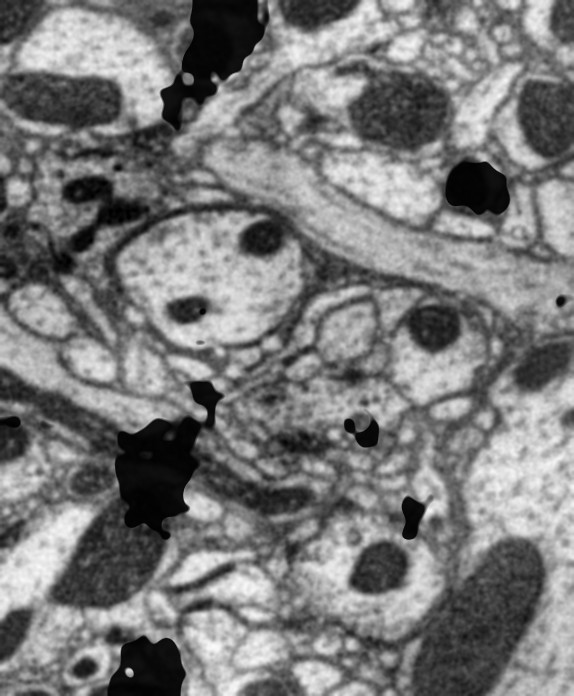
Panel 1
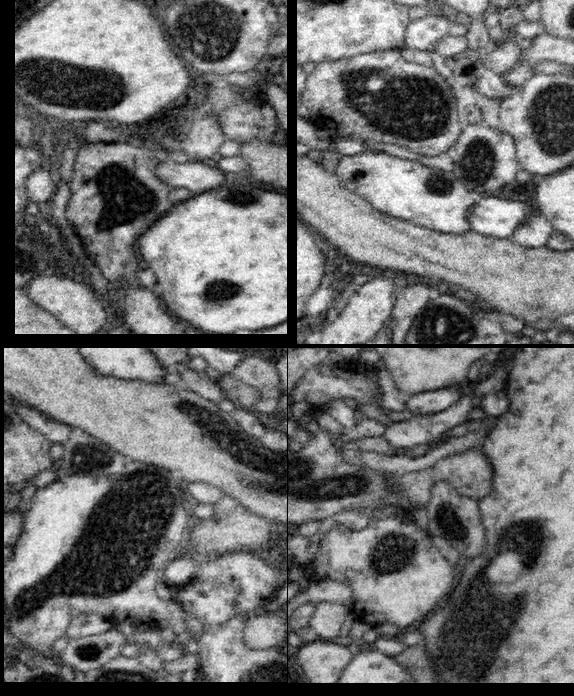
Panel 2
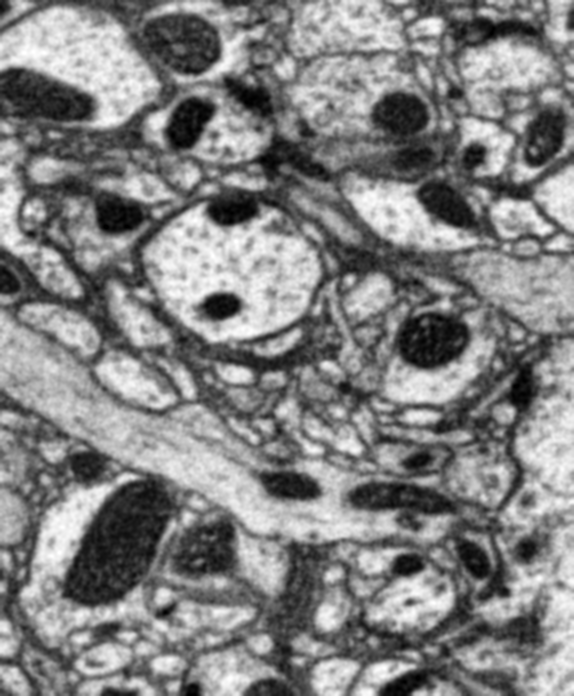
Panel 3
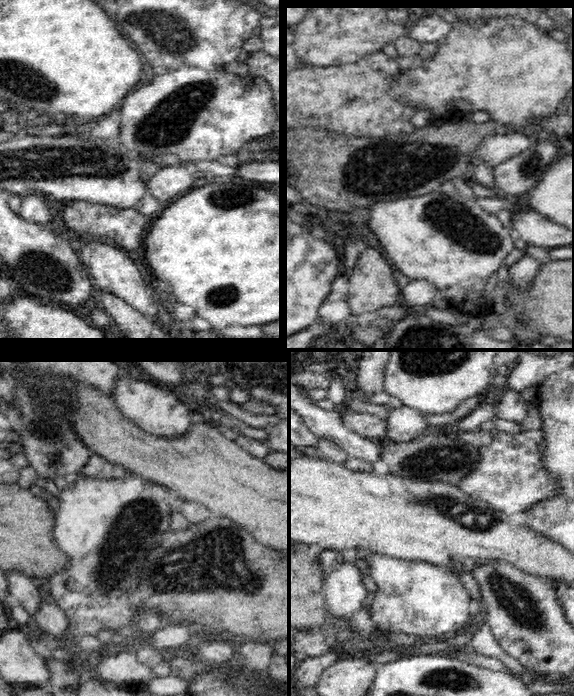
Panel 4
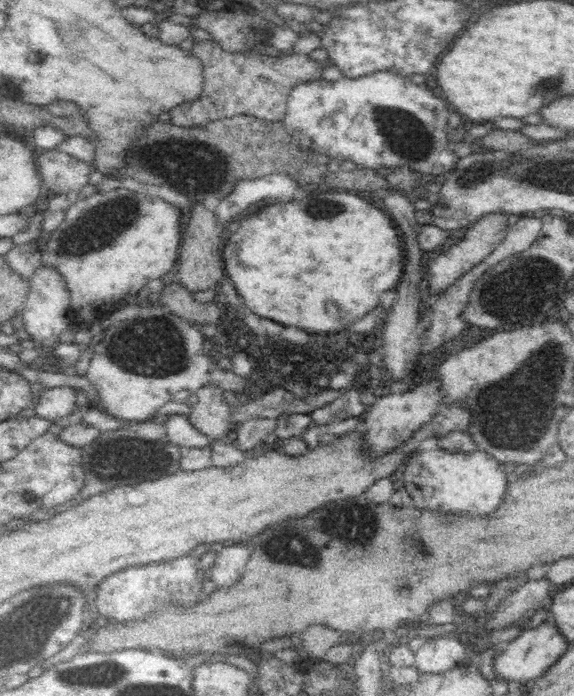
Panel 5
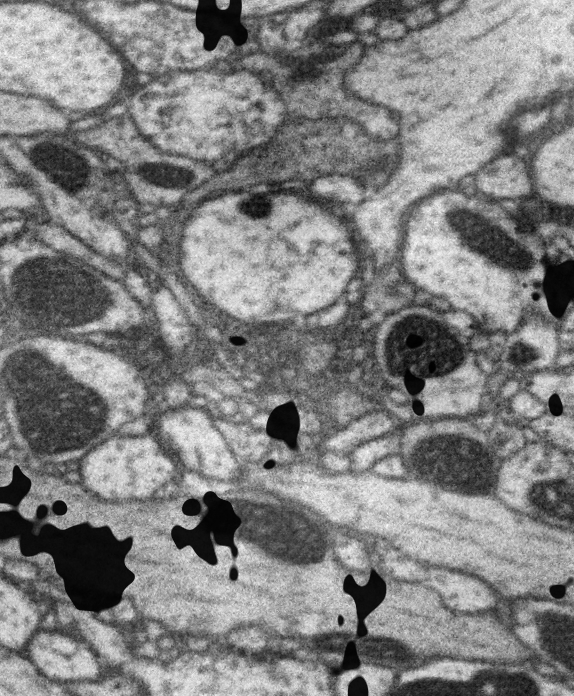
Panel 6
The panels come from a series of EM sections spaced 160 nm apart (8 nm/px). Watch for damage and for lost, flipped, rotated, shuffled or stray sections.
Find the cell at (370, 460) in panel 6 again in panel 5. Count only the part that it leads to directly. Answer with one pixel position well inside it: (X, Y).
(179, 432)

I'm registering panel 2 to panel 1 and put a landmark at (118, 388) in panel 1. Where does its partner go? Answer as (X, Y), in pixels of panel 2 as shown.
(121, 374)

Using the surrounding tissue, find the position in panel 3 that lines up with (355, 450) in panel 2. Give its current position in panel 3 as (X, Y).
(355, 463)

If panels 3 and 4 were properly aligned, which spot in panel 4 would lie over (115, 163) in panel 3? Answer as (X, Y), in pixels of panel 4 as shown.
(107, 152)

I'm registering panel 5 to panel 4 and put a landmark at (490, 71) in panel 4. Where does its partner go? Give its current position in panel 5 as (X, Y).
(80, 63)

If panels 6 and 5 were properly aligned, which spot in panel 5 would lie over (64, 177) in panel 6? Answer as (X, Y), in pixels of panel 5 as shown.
(509, 177)

